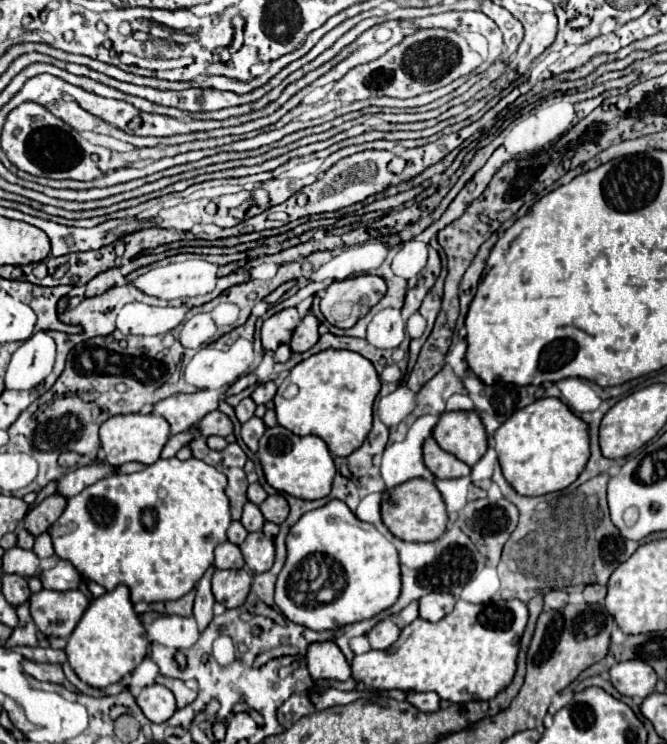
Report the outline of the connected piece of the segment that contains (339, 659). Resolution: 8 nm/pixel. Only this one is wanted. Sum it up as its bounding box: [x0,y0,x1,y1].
[308,640,352,682]

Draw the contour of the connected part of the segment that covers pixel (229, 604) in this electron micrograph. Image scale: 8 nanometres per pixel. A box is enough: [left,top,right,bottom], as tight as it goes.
[212,570,252,608]

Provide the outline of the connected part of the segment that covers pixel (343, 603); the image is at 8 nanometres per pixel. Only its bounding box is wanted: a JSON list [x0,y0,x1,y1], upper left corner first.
[274,500,400,630]

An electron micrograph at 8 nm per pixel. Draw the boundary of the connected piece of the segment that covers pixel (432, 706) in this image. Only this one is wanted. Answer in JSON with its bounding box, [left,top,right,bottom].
[406,690,440,712]

